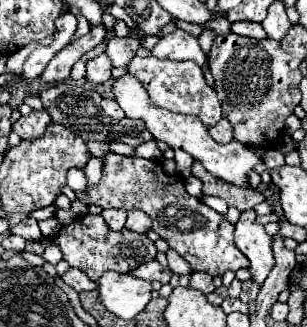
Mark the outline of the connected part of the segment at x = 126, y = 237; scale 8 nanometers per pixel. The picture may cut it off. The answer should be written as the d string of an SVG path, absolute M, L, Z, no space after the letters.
M84 215L76 217L72 223L64 225L52 239L56 247L60 247L64 261L70 267L76 267L84 271L92 281L98 281L106 271L118 271L118 273L130 273L136 267L140 267L146 261L156 259L156 247L154 243L142 235L142 233L132 233L126 227L122 231L112 231L102 215Z

